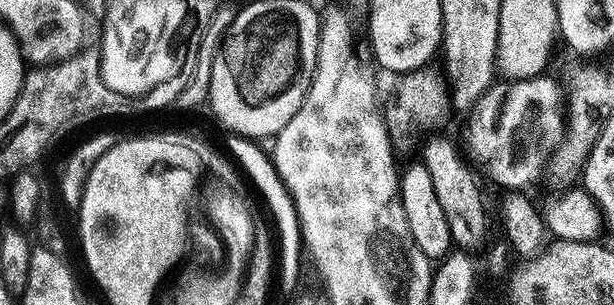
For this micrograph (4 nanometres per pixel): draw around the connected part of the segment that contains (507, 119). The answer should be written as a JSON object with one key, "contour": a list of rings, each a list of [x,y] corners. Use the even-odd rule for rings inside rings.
{"contour":[[[548,75],[512,81],[509,86],[496,120],[496,146],[490,162],[492,177],[501,185],[501,190],[522,191],[526,185],[534,184],[551,163],[552,156],[559,154],[566,134],[566,107],[561,86],[559,89]]]}

